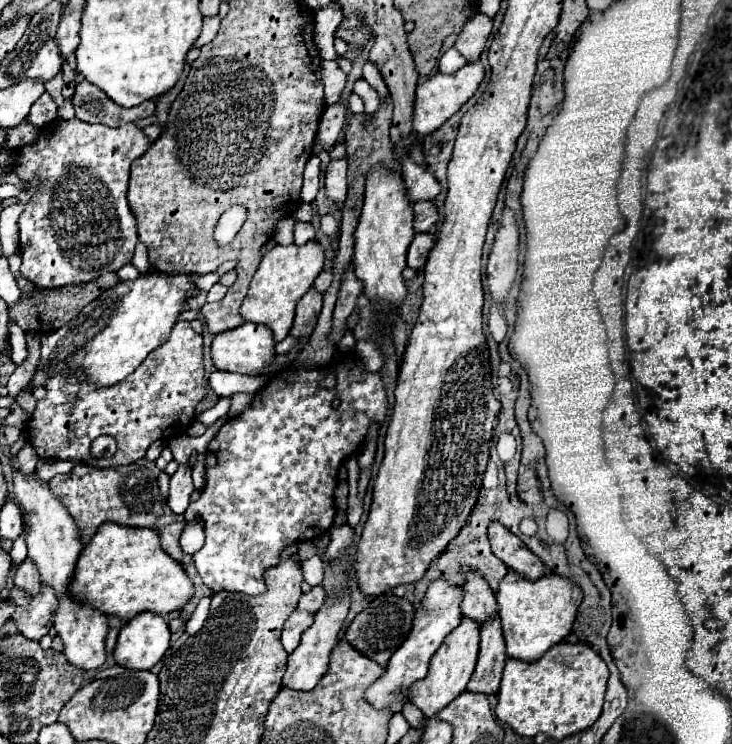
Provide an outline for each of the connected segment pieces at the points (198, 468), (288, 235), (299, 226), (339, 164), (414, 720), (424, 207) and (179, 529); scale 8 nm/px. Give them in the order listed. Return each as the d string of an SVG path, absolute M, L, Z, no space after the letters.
M201 453L197 456L197 462L192 468L192 480L194 490L202 490L205 485L205 458L206 454Z
M285 218L281 220L281 224L277 224L277 232L273 236L277 244L283 244L283 246L293 244L293 222L295 222L293 218Z
M295 222L295 242L315 240L315 228L311 222Z
M347 158L331 160L327 174L325 174L325 190L327 198L335 204L343 204L347 198Z
M407 704L405 706L405 712L403 712L405 720L409 722L411 728L419 728L421 726L421 720L423 720L423 714L419 712L419 708L415 704Z
M415 202L415 232L429 232L429 228L437 222L437 208L433 202Z
M173 522L173 524L169 524L169 526L161 528L161 530L157 530L163 550L165 550L173 560L177 560L179 564L183 564L183 550L181 550L181 546L179 546L179 538L181 538L181 534L183 534L183 530L185 530L185 524L187 524L187 522Z

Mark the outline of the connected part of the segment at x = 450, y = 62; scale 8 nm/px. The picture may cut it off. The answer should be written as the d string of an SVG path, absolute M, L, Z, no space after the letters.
M449 48L449 50L439 58L439 72L453 74L453 72L457 72L459 68L463 68L465 64L467 64L467 60L465 60L455 48Z

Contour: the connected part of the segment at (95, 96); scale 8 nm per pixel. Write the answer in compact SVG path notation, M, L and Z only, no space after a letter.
M81 80L77 84L77 92L73 94L71 102L75 106L75 116L79 120L89 124L105 124L111 128L137 122L155 112L153 100L147 100L137 108L121 108L119 104L113 104L113 100L105 96L105 92L101 92L97 86L89 84L87 80Z

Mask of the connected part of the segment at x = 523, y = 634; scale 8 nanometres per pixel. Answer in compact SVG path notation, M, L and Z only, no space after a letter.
M509 570L507 576L501 580L497 592L507 656L525 662L541 658L541 654L559 644L571 632L581 600L581 588L569 578L563 578L559 574L545 574L539 580L527 580Z

